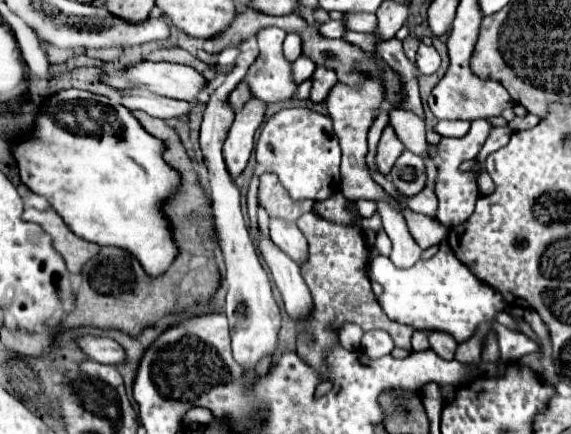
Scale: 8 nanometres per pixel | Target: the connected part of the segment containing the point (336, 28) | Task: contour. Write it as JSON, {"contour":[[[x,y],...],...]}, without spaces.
{"contour":[[[331,19],[329,23],[323,23],[319,27],[319,33],[325,37],[345,37],[349,29],[345,29],[345,23],[341,19]]]}

